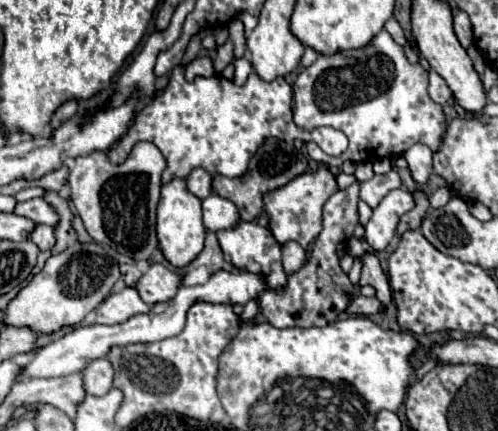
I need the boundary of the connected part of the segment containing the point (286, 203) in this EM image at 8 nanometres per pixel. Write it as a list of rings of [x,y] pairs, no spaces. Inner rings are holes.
[[[317,166],[317,170],[307,170],[301,176],[297,176],[293,182],[267,192],[263,196],[265,212],[269,214],[269,230],[273,232],[275,240],[279,244],[285,242],[299,242],[305,250],[309,244],[319,236],[319,230],[323,230],[323,206],[327,198],[337,190],[337,180],[333,172],[327,166]]]

